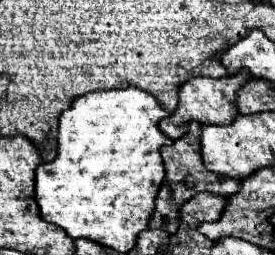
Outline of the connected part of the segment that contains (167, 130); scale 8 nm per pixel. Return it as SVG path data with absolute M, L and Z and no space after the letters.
M239 72L239 74L233 74L233 76L225 76L225 78L205 78L205 76L191 78L189 82L179 86L177 110L173 114L169 114L169 118L163 118L159 122L159 130L165 136L169 136L171 140L175 140L175 138L181 138L187 132L187 122L191 122L191 120L201 122L201 124L221 124L221 126L231 124L233 118L239 114L235 104L233 104L233 98L235 98L237 88L245 80L249 80L249 72L245 72L245 74Z

